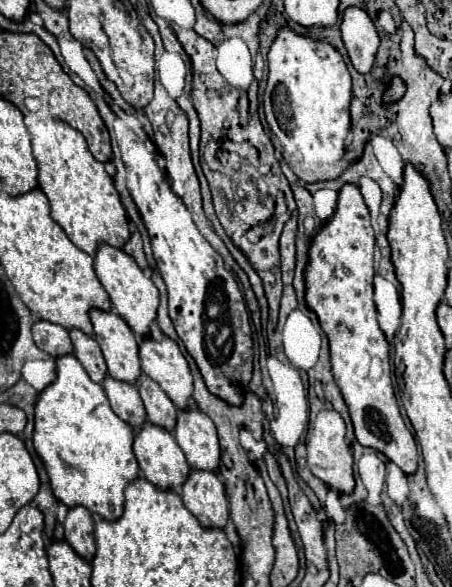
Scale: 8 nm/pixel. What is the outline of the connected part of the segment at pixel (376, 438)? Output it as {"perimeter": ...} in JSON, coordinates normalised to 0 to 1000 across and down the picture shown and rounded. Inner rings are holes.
{"perimeter":[[[763,312],[750,325],[741,363],[688,407],[675,451],[675,516],[701,537],[706,554],[728,578],[732,629],[772,693],[790,751],[856,775],[892,799],[892,806],[918,806],[923,758],[887,710],[869,670],[861,584],[838,560],[825,516],[825,424],[830,404],[816,356],[794,319]]]}

